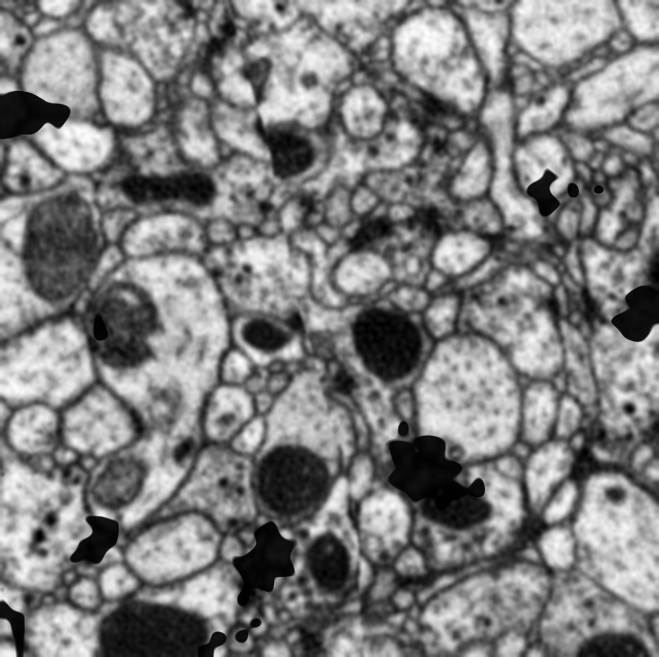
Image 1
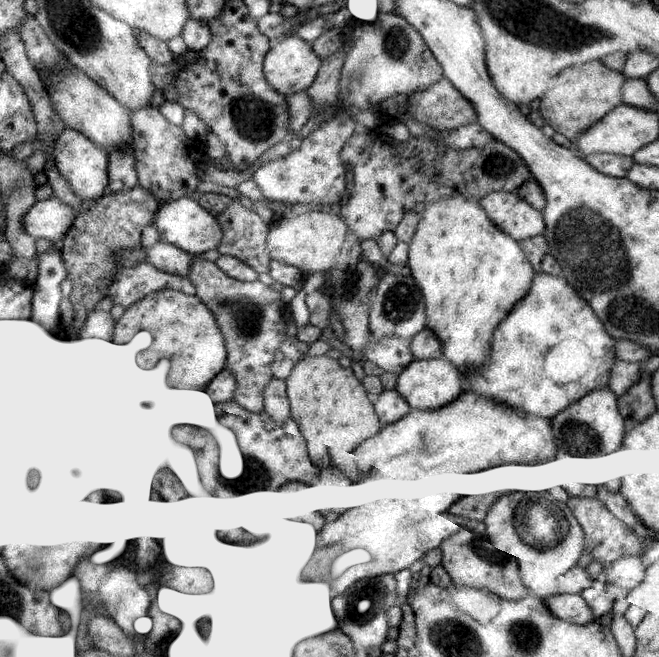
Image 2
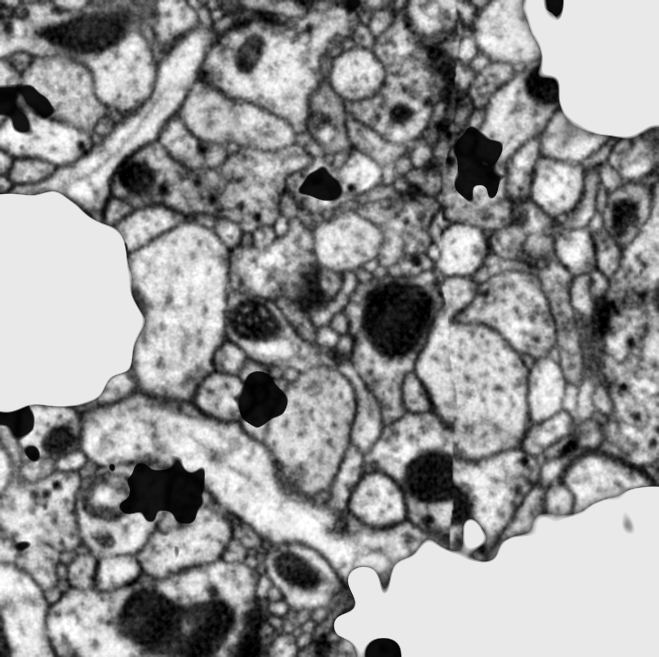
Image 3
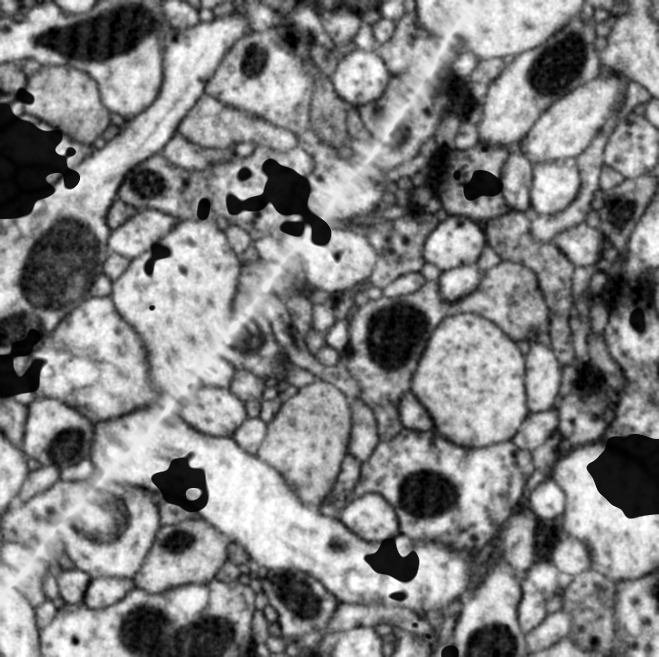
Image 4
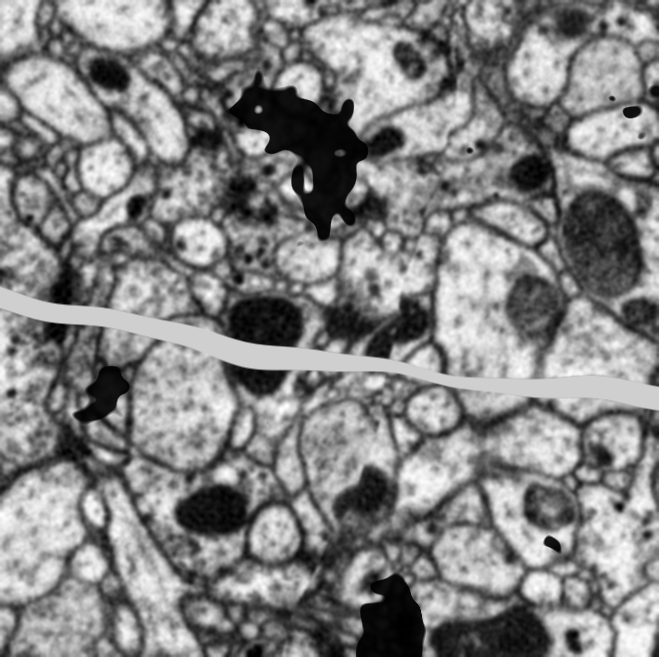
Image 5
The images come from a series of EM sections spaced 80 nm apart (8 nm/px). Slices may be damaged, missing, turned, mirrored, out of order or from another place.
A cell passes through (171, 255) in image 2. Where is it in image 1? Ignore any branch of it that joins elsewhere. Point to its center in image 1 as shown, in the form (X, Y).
(438, 316)

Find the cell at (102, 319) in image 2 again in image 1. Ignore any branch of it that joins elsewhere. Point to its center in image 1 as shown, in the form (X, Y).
(538, 402)

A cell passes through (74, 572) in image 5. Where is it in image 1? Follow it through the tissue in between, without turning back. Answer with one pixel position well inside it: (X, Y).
(554, 543)

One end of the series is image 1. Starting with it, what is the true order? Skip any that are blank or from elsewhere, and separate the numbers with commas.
1, 5, 3, 4, 2

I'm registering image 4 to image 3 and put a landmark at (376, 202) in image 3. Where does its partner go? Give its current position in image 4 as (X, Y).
(371, 221)

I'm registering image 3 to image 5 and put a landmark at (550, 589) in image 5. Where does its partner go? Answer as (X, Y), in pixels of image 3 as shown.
(109, 574)

